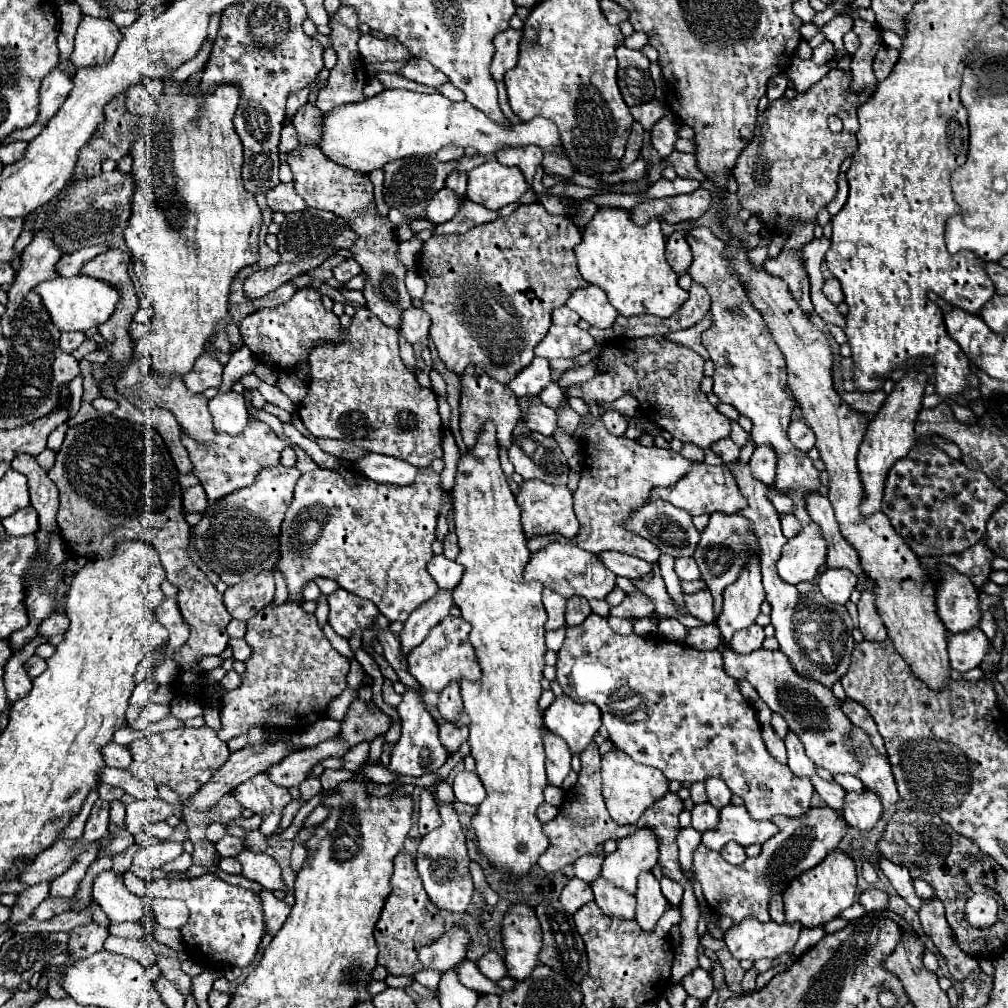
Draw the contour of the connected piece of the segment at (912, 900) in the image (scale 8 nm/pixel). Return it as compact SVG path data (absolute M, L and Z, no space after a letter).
M883 856L880 857L879 863L880 869L889 878L889 882L893 884L893 888L907 900L907 904L913 910L919 910L921 898L913 890L913 878L909 876L909 870L905 870L905 866L899 866L899 864L895 864L895 862L891 862L891 860L887 860Z

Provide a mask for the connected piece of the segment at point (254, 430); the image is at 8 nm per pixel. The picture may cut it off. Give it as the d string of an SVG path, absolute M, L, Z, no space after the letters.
M259 422L259 424L249 424L241 436L219 434L217 444L197 444L195 440L189 440L189 436L183 434L183 446L187 448L189 458L195 466L193 474L199 478L201 486L205 488L209 502L215 502L235 490L255 484L261 470L279 466L279 454L287 444L279 440L277 434L267 424Z

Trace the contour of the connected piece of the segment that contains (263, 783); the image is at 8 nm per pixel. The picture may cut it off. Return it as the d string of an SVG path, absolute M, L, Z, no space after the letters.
M265 772L239 784L231 794L241 806L249 808L251 812L263 814L263 824L259 828L263 836L271 836L277 832L283 818L283 810L291 802L289 790L273 784Z

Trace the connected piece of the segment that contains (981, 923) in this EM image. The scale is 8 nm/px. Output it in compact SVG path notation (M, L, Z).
M987 894L971 896L965 904L965 918L973 928L993 926L997 922L997 912L999 912L999 904Z

